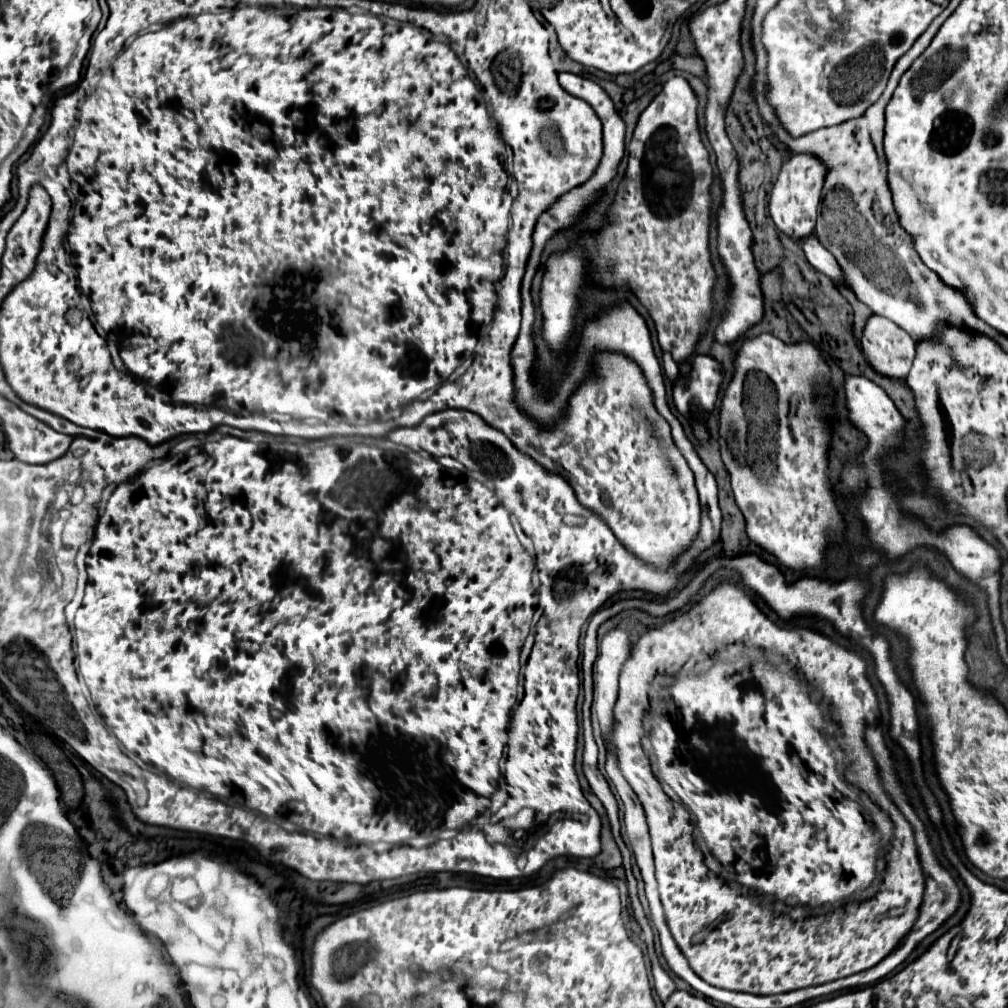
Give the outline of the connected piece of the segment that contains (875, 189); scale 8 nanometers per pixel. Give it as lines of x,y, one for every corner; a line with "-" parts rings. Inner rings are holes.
864,116
814,130
800,138
792,138
782,124
772,130
792,152
810,152
828,164
830,172
826,176
820,212
822,232
818,234
816,228
816,236
822,246
838,258
838,264
846,272
846,282
858,300
862,300
874,314
900,324
900,328
904,328
916,342
930,340
938,320
966,324
976,332
992,336
992,328
978,320
964,292
944,284
936,272
930,272
926,264
922,264
912,236
900,226
886,178
885,153
876,152
870,134
864,128

